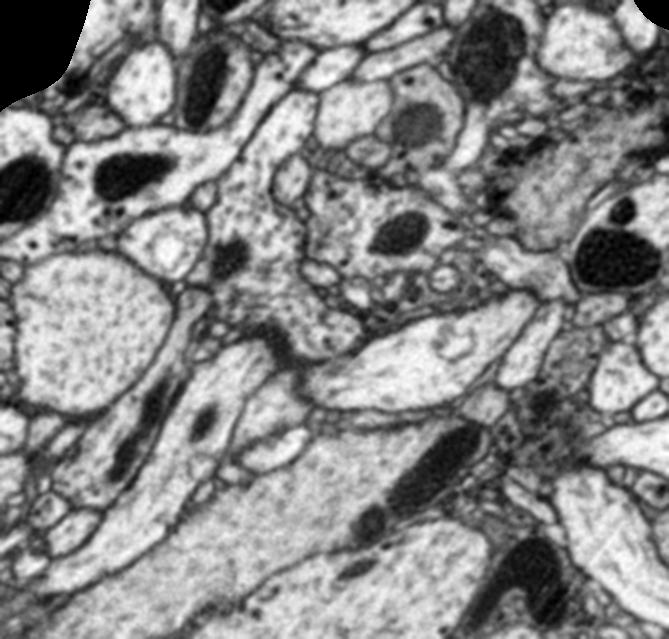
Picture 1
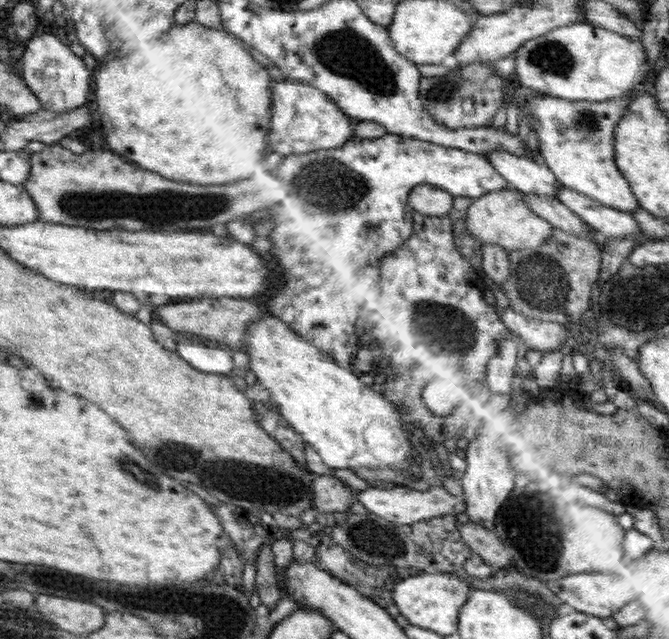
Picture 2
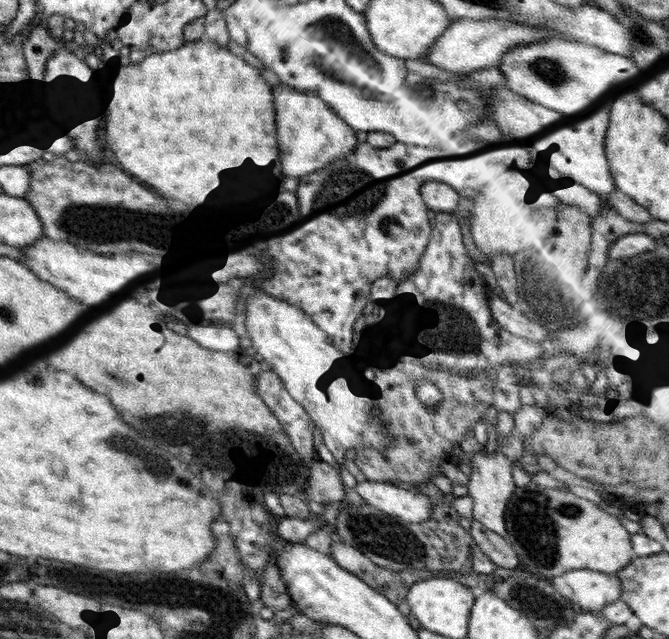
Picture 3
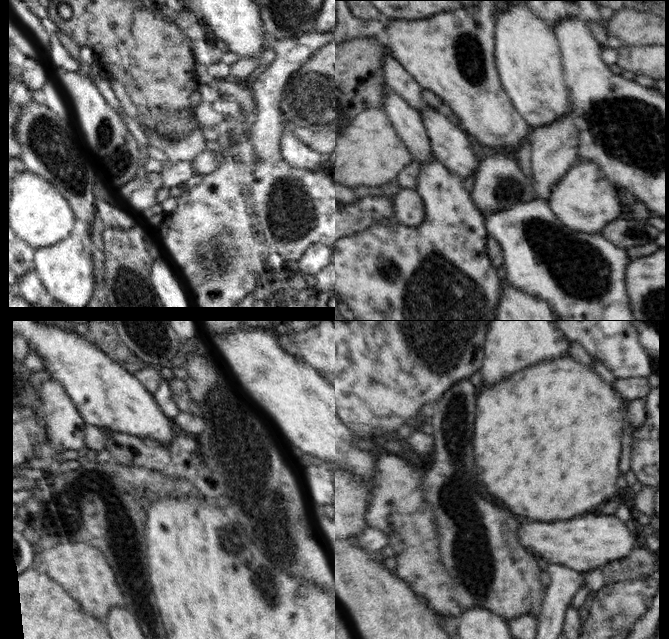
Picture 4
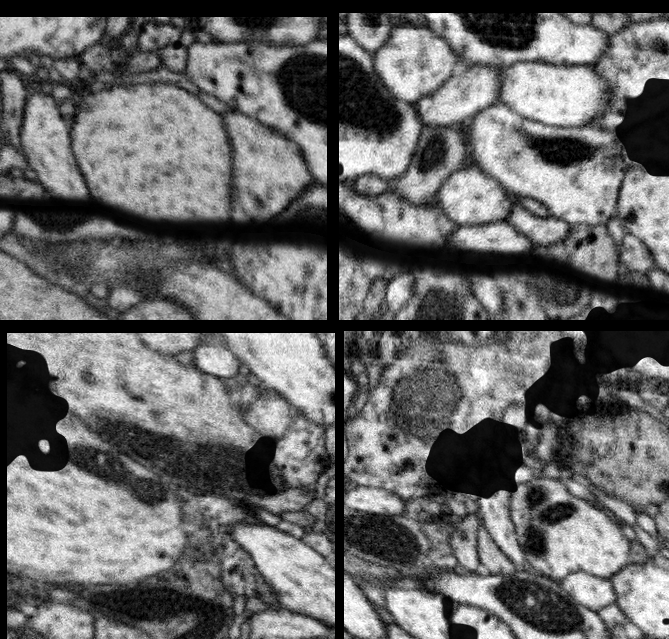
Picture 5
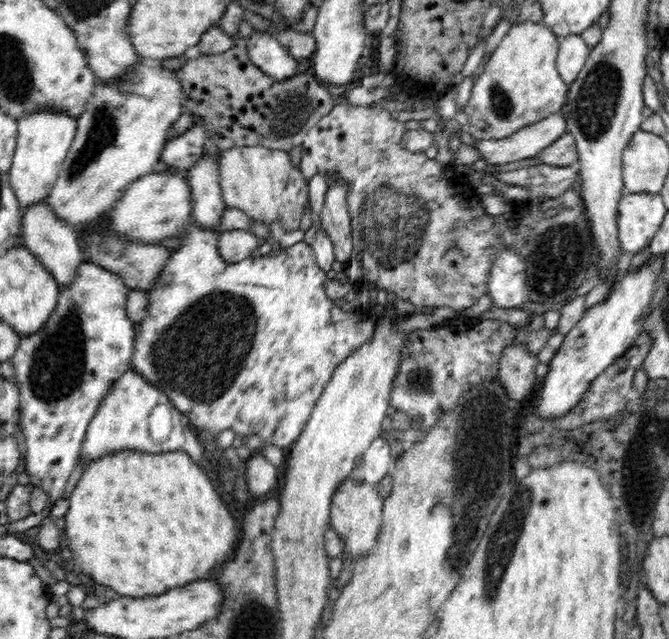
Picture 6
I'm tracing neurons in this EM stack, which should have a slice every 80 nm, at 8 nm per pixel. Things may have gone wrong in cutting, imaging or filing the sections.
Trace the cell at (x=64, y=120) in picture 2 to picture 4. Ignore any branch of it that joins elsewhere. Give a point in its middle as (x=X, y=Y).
(x=564, y=581)

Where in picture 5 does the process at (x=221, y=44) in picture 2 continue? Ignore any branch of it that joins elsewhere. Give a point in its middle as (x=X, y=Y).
(x=157, y=163)

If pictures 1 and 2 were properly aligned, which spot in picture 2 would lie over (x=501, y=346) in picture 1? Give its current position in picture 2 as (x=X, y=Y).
(x=405, y=478)

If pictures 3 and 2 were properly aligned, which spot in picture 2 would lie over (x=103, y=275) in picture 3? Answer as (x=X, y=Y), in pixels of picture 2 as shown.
(x=86, y=254)

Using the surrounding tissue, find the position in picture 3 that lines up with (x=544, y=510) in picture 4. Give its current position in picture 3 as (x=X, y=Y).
(x=118, y=144)

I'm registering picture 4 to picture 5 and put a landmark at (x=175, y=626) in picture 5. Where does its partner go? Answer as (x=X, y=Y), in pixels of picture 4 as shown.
(x=95, y=526)

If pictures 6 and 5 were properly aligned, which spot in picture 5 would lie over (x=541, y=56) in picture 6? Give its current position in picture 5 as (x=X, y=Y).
(x=592, y=558)

